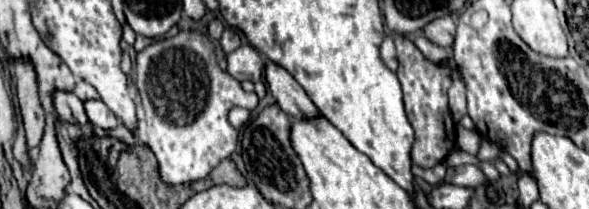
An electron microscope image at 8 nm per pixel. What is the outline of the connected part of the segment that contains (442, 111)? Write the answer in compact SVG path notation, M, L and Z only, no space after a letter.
M394 36L398 50L398 80L404 90L406 116L416 132L416 142L412 146L412 162L422 168L432 168L454 150L456 144L456 124L448 110L448 62L434 64L422 56L422 52L404 36Z

